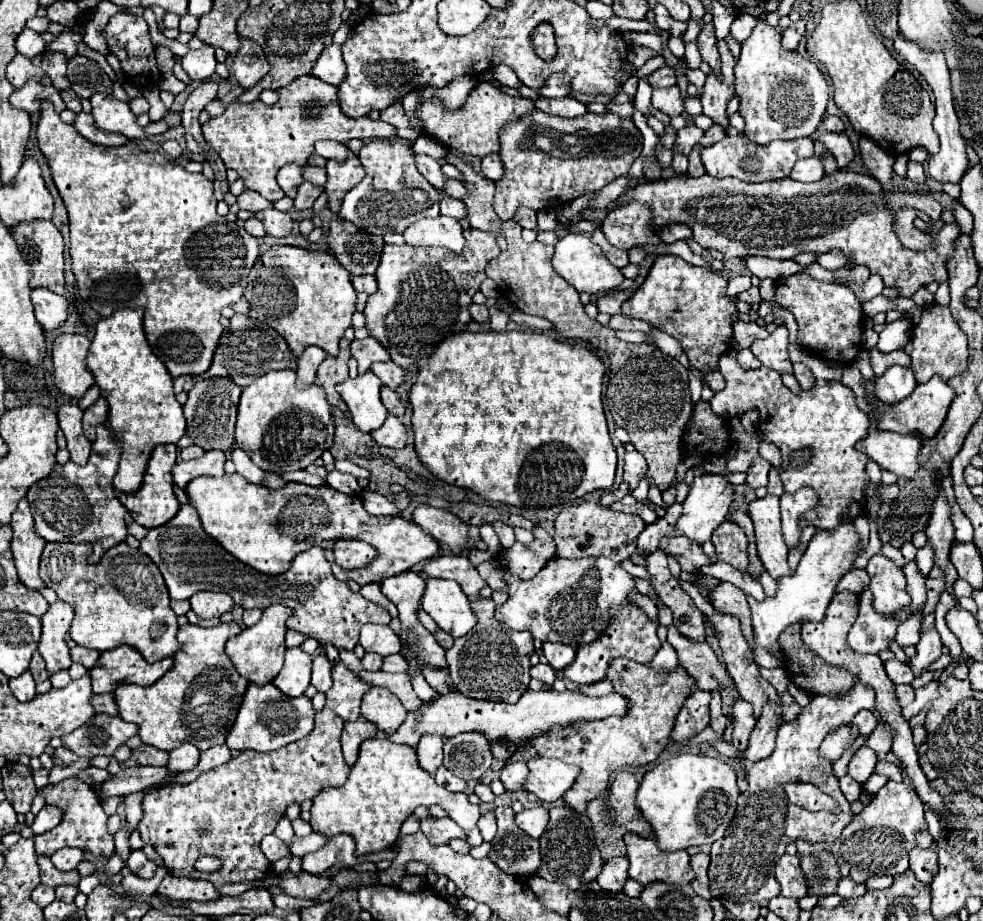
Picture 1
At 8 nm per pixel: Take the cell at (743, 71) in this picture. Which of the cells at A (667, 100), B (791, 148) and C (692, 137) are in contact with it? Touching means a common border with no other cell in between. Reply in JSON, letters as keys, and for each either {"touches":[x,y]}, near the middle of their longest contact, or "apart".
{"A":"apart","B":{"touches":[774,139]},"C":"apart"}

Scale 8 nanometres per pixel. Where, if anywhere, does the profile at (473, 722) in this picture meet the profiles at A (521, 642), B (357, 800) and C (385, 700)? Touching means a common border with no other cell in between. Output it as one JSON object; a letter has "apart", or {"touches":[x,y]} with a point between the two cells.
{"A":{"touches":[491,700]},"B":{"touches":[400,743]},"C":{"touches":[400,725]}}

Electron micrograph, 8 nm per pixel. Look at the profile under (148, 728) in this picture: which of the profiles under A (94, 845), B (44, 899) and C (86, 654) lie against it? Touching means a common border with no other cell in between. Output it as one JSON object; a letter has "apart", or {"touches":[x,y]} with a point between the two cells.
{"A":"apart","B":"apart","C":"apart"}

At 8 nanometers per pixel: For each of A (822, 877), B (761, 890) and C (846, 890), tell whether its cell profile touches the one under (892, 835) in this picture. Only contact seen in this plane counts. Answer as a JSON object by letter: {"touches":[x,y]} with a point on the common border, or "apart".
{"A":{"touches":[836,861]},"B":{"touches":[841,832]},"C":{"touches":[854,879]}}

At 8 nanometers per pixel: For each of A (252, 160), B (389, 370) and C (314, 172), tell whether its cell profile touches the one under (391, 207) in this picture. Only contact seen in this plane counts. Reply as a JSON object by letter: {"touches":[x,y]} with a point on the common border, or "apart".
{"A":{"touches":[385,139]},"B":"apart","C":"apart"}

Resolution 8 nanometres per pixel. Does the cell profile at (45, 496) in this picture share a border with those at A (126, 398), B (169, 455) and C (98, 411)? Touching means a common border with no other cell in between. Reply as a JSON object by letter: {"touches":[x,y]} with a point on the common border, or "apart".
{"A":{"touches":[119,456]},"B":{"touches":[121,502]},"C":{"touches":[96,432]}}

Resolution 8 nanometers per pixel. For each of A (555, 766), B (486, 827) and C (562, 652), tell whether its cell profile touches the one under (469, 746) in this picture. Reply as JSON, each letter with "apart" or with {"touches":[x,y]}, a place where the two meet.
{"A":"apart","B":"apart","C":"apart"}

